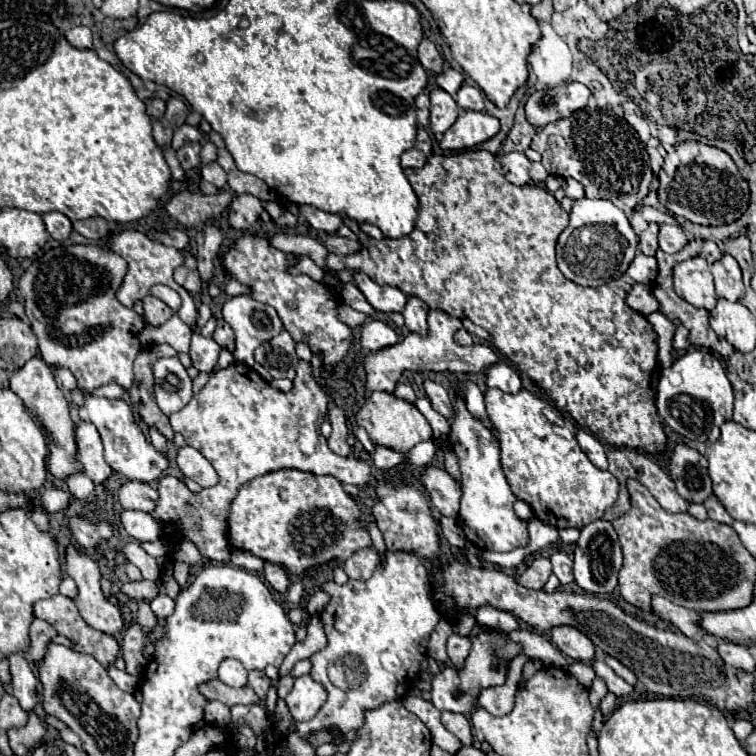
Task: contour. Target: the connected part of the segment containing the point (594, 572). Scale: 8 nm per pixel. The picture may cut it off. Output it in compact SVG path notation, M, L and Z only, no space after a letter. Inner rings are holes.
M594 520L580 532L574 548L574 578L576 584L590 594L610 594L618 586L618 572L622 568L622 548L612 522Z

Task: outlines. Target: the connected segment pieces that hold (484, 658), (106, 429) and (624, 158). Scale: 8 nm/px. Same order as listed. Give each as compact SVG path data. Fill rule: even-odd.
M476 624L472 628L470 640L472 640L472 648L464 662L464 668L458 670L454 666L446 666L432 678L432 704L438 710L450 710L450 712L460 712L460 714L472 712L476 708L478 694L486 688L502 686L508 678L510 662L518 654L522 654L522 648L516 642L512 642L504 634L498 634L496 630L490 630L488 626L482 626L482 624Z
M84 396L84 404L78 408L80 420L92 422L104 442L104 458L112 466L114 472L124 474L128 480L138 480L138 482L154 482L160 478L160 474L166 472L168 468L168 458L158 454L152 444L146 442L132 408L124 400L108 400L102 396Z
M582 108L568 118L540 128L530 144L542 156L542 166L554 176L576 178L588 198L606 198L628 216L646 198L652 180L648 152L636 132L610 110Z

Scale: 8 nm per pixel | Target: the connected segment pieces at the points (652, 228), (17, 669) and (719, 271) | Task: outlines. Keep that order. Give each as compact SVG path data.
M650 224L648 230L644 230L640 234L640 244L638 244L640 252L652 254L652 256L656 254L656 250L658 250L658 230L660 230L658 224Z
M10 654L8 660L10 660L10 674L12 674L12 694L18 698L20 706L26 712L34 710L38 702L38 694L36 694L38 678L34 676L32 666L26 662L22 654Z
M724 254L718 262L710 266L714 282L716 282L716 296L738 302L744 298L744 282L742 282L742 272L738 262L730 256Z

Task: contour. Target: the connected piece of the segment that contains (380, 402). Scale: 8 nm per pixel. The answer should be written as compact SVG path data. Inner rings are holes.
M372 392L366 398L366 404L362 406L362 410L356 414L356 422L358 422L358 426L362 426L368 432L368 436L374 444L392 448L400 454L408 454L408 450L414 448L418 442L432 438L432 428L430 428L428 420L420 414L420 410L414 404L402 400L394 394L388 394L388 392Z

